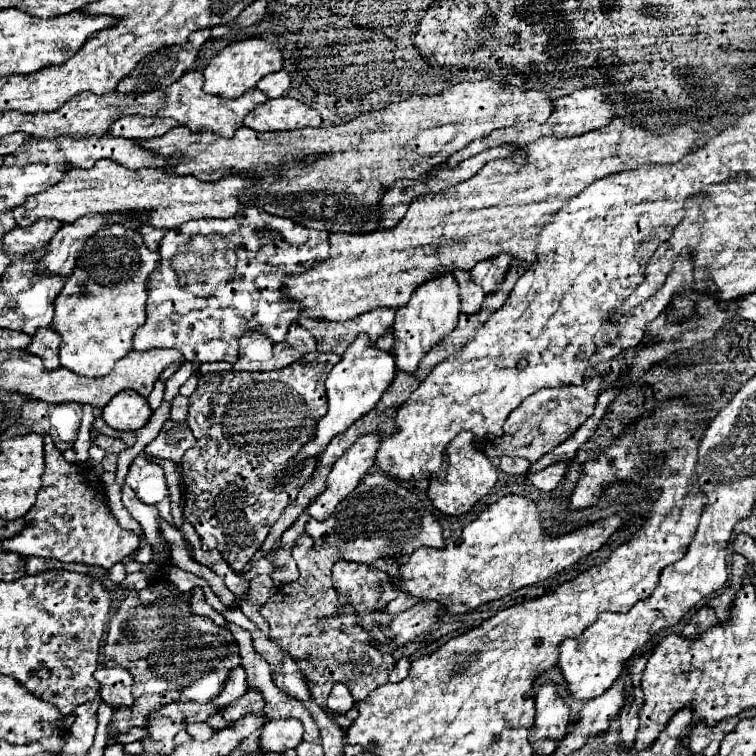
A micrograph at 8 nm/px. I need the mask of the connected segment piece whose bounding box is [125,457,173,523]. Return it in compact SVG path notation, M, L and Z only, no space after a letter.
M135 457L125 483L135 491L135 495L147 503L159 509L161 517L167 523L173 523L171 509L169 509L169 491L167 481L163 475L163 469L157 463L147 461L145 457Z

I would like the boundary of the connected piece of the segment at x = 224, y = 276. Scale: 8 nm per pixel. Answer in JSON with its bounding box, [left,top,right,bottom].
[133,207,329,363]

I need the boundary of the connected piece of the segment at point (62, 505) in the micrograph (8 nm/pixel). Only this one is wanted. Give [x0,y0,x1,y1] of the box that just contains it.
[1,435,139,569]

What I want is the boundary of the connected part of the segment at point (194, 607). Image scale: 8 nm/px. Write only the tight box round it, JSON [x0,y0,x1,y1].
[189,587,227,627]

